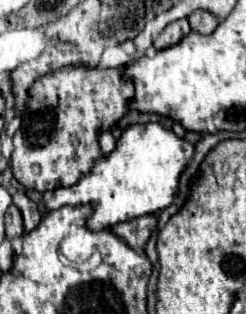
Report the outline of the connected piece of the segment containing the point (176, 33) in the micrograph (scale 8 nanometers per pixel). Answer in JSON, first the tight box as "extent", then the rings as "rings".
{"extent":[153,19,191,49],"rings":[[[187,19],[173,21],[173,23],[169,23],[169,25],[163,29],[163,33],[155,39],[153,45],[155,45],[155,49],[171,47],[173,43],[179,43],[181,37],[185,37],[189,31],[191,31],[191,27],[189,27],[189,21],[187,21]]]}

